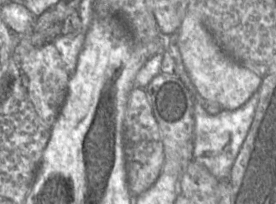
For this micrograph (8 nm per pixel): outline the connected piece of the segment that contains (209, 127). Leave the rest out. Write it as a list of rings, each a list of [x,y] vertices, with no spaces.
[[[259,91],[241,107],[209,114],[200,104],[194,105],[194,160],[203,164],[219,180],[230,178],[232,166],[254,119]]]

